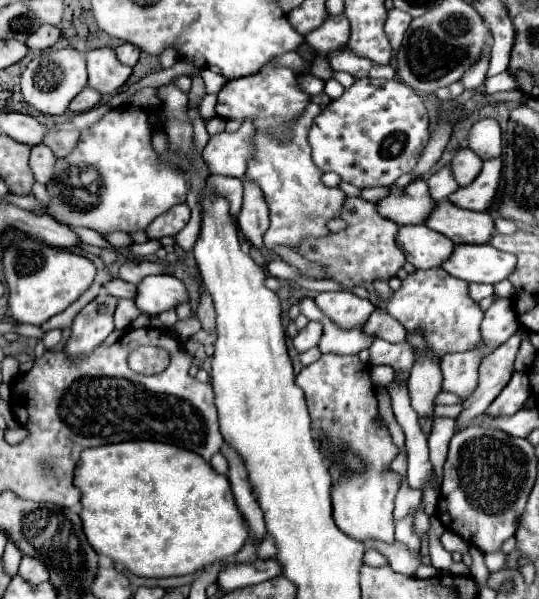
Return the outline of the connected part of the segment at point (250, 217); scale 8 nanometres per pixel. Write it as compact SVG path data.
M247 176L243 178L243 208L237 216L239 230L253 242L255 248L263 246L263 232L269 226L267 200L263 200L263 192L259 192L257 184L251 184Z

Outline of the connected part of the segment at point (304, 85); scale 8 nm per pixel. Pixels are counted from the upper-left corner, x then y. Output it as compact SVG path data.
M305 74L305 76L297 76L297 86L299 86L299 90L303 90L305 94L309 94L309 96L313 96L313 94L319 94L321 90L323 90L323 80L319 80L319 78L315 78L313 74Z

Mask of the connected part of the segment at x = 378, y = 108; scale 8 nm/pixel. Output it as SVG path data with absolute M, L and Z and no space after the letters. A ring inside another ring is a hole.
M361 78L337 100L333 100L317 118L309 132L313 148L313 162L321 172L335 172L343 182L357 188L393 186L395 180L411 172L429 142L429 116L421 96L399 80L371 80Z

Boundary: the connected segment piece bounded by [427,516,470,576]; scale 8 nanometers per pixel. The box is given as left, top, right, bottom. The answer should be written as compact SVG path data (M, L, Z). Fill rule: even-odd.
M433 516L431 518L431 528L427 532L427 538L429 538L429 556L431 556L431 564L437 568L437 570L449 570L453 575L469 575L470 571L463 562L455 563L452 560L451 554L443 548L441 544L441 534L445 532L443 524L439 524L439 518Z

